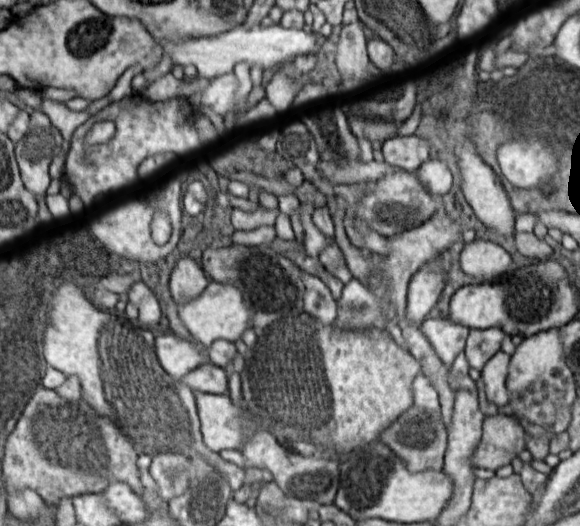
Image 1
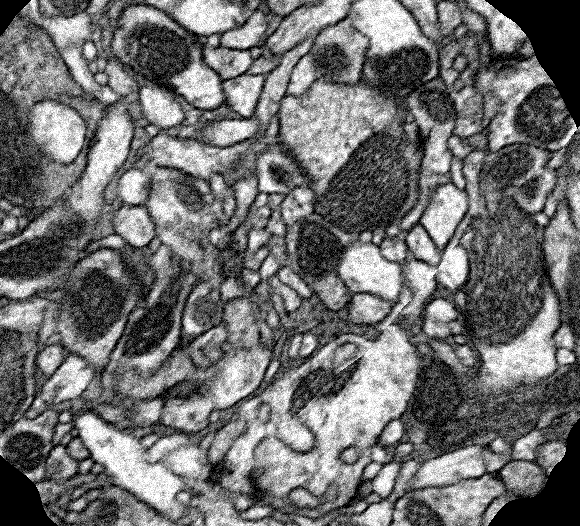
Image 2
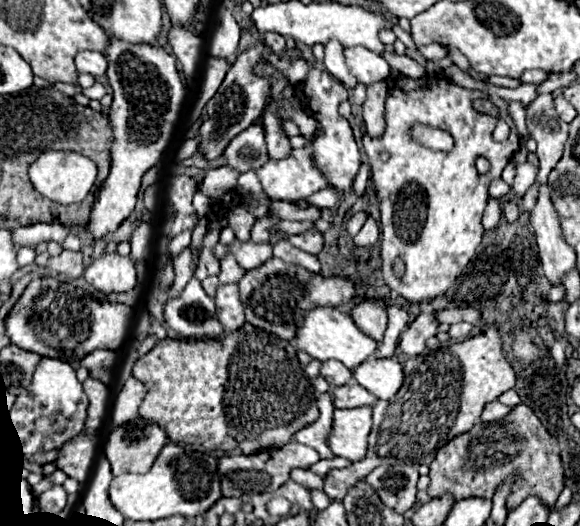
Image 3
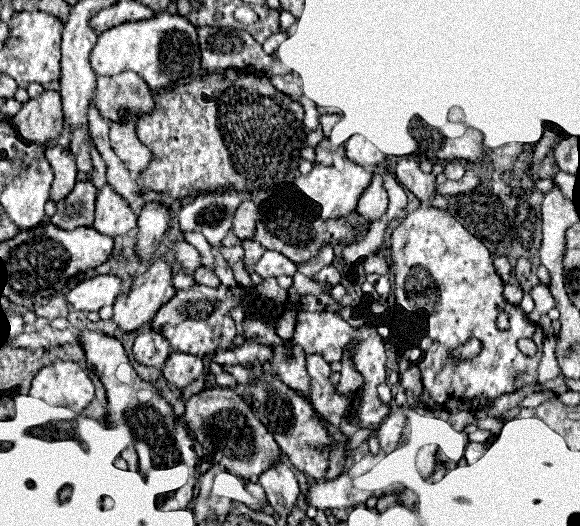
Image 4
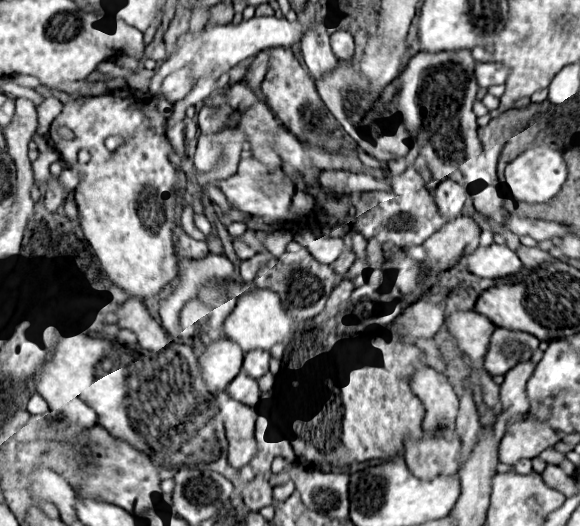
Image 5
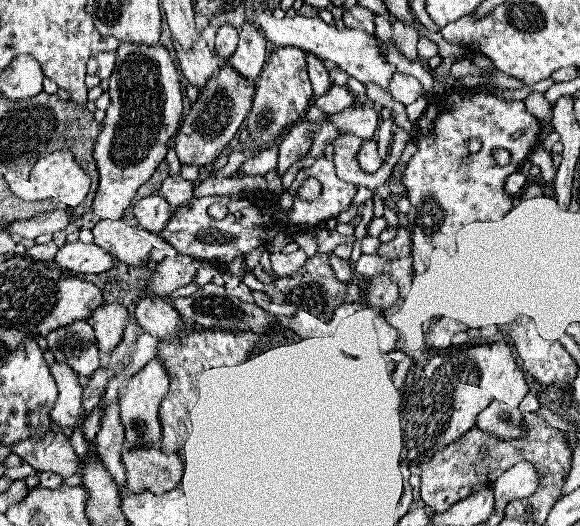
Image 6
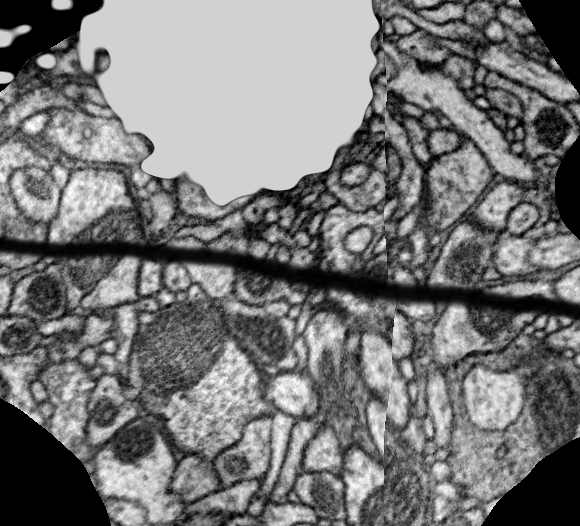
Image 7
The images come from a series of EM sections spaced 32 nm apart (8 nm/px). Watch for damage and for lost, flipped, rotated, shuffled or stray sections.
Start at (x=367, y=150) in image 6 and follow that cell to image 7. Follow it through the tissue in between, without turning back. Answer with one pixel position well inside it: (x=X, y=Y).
(x=353, y=175)

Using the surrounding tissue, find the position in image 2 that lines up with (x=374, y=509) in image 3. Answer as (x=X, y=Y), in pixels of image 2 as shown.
(x=513, y=172)

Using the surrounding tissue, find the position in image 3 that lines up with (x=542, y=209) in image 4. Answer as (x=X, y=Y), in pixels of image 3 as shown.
(x=543, y=269)

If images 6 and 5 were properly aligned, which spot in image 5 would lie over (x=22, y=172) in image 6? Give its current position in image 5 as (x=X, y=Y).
(x=573, y=163)

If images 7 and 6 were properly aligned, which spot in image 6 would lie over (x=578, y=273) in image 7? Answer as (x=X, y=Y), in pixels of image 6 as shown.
(x=155, y=20)

